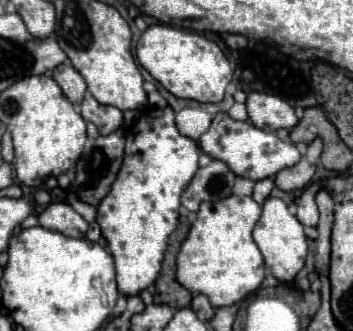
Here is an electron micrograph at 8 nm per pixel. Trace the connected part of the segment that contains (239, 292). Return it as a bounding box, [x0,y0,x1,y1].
[177,195,265,309]

